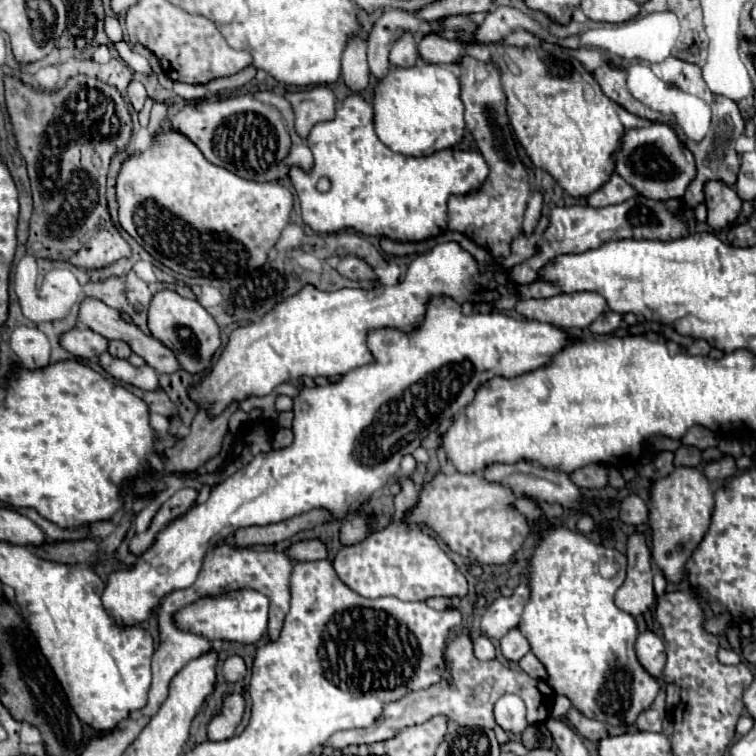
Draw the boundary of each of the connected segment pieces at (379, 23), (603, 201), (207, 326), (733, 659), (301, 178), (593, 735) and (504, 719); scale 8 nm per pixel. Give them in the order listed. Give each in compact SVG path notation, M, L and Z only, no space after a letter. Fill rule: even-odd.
M387 9L381 13L381 17L373 23L373 29L367 39L367 59L369 59L369 69L373 77L383 79L389 71L389 49L391 45L405 33L405 31L437 31L443 35L441 19L437 21L419 21L413 19L411 13L403 9Z
M613 175L609 179L609 183L605 183L605 187L601 187L599 191L595 191L593 195L589 195L589 205L591 207L607 207L607 205L617 205L623 203L627 199L631 199L633 195L637 195L637 191L621 177L621 175Z
M159 291L153 295L149 303L149 329L155 339L165 343L171 351L175 351L181 367L189 373L201 373L209 369L213 353L219 349L219 327L215 319L193 299L181 297L177 291Z
M719 649L717 651L717 659L723 663L723 665L737 665L741 661L741 657L733 651L733 649Z
M355 93L349 95L333 121L317 123L309 137L309 149L313 151L315 163L313 171L303 171L299 167L291 167L289 177L297 191L301 203L303 221L315 233L333 233L339 229L355 229L363 235L381 235L395 241L423 241L429 237L439 235L447 229L447 197L453 195L467 195L475 191L489 173L489 167L481 153L475 151L461 151L461 149L441 149L427 157L405 157L401 153L391 151L387 145L379 141L373 129L373 107L363 99L363 95ZM321 177L329 177L331 189L327 193L317 191L317 181Z
M571 707L567 713L565 713L567 721L571 723L571 727L583 735L585 739L591 739L591 741L601 741L603 737L609 737L609 735L621 735L627 731L627 727L613 727L609 723L603 723L603 721L597 721L597 719L589 719L585 715L581 715L575 707Z
M503 695L495 703L495 721L507 733L519 735L529 723L525 719L525 703L519 695Z

